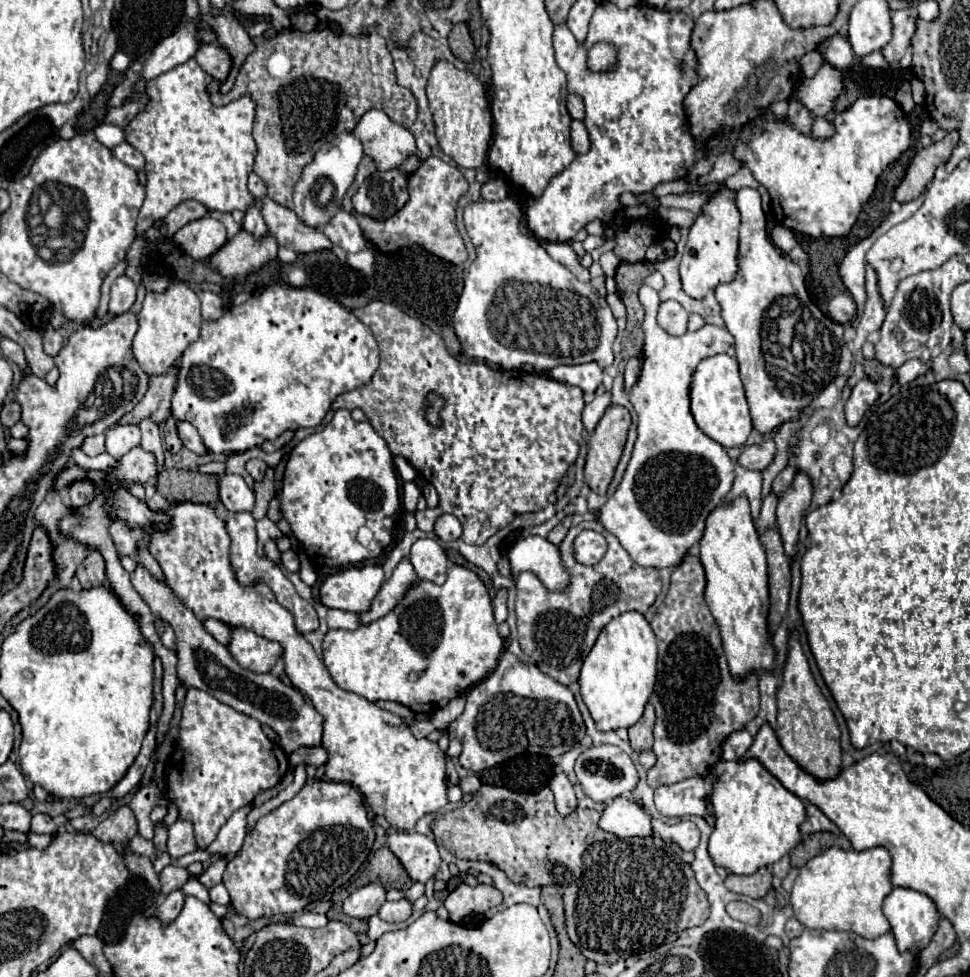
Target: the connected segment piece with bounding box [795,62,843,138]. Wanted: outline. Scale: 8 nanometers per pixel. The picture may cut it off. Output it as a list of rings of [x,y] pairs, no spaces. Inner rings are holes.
[[[823,64],[813,78],[803,78],[795,90],[795,96],[815,114],[813,136],[829,138],[833,134],[831,122],[823,118],[825,112],[833,108],[835,98],[843,92],[843,72],[831,64]]]

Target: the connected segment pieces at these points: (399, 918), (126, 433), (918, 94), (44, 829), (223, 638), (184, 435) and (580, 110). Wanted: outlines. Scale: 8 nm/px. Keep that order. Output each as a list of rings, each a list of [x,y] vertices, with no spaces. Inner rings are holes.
[[[399,900],[399,902],[385,902],[379,910],[379,918],[387,922],[405,922],[413,912],[413,906],[409,900]]]
[[[115,424],[107,432],[107,452],[113,458],[121,458],[139,442],[141,442],[141,434],[137,424]]]
[[[914,77],[910,81],[910,84],[914,102],[916,104],[923,104],[925,102],[925,86],[923,82],[917,77]]]
[[[35,814],[31,822],[31,830],[37,834],[57,834],[57,826],[47,814]]]
[[[205,620],[205,630],[219,642],[219,644],[223,644],[223,646],[229,646],[229,642],[231,642],[231,632],[229,632],[229,628],[225,628],[225,624],[221,624],[221,622],[217,622],[217,620]]]
[[[177,422],[177,430],[179,430],[179,438],[181,438],[185,448],[189,448],[191,452],[195,452],[199,456],[209,452],[205,448],[205,444],[203,444],[203,440],[201,440],[201,436],[199,436],[199,432],[197,432],[197,428],[193,424],[189,424],[189,422]]]
[[[569,94],[567,96],[567,110],[569,110],[569,114],[571,114],[573,120],[583,120],[585,118],[583,100],[577,94]]]

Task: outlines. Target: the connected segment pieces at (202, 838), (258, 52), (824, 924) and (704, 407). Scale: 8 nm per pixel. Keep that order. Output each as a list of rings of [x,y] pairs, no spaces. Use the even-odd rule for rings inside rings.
[[[187,690],[179,742],[165,764],[165,794],[177,804],[179,818],[193,824],[197,848],[205,850],[235,810],[249,804],[257,792],[273,788],[287,770],[287,754],[263,734],[257,720],[203,690]],[[173,770],[179,772],[177,780],[173,780]]]
[[[289,30],[271,38],[257,36],[253,44],[255,50],[239,68],[231,92],[211,96],[211,102],[225,106],[245,94],[255,100],[253,138],[259,152],[253,172],[267,184],[267,196],[285,208],[293,208],[293,186],[303,166],[313,158],[313,152],[333,140],[331,136],[337,136],[337,132],[353,132],[357,120],[369,108],[383,110],[403,126],[411,126],[417,118],[417,102],[407,88],[395,82],[393,60],[385,48],[385,40],[377,34],[357,38],[331,30],[309,34]],[[275,50],[291,58],[291,72],[281,80],[271,78],[265,68],[269,54]]]
[[[829,848],[827,852],[811,858],[801,870],[795,880],[795,886],[791,890],[791,906],[795,912],[795,918],[805,926],[805,928],[821,928],[821,930],[845,930],[845,932],[855,932],[861,938],[873,940],[879,938],[887,932],[891,932],[889,920],[883,916],[881,906],[883,900],[891,894],[893,884],[891,884],[891,856],[885,848],[869,848],[865,852],[855,852],[855,850],[841,850],[841,848]]]
[[[717,354],[701,360],[693,372],[689,390],[691,390],[689,392],[691,414],[701,432],[719,442],[723,448],[739,448],[747,442],[747,436],[751,434],[753,426],[735,358],[727,354]]]

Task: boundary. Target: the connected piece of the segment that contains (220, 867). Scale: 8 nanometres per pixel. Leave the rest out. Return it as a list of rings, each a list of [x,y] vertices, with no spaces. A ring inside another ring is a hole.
[[[217,860],[217,862],[213,862],[213,864],[199,876],[199,882],[201,882],[207,890],[211,890],[213,886],[217,886],[217,884],[221,882],[221,876],[223,876],[223,870],[225,870],[225,862],[227,862],[227,860]]]

